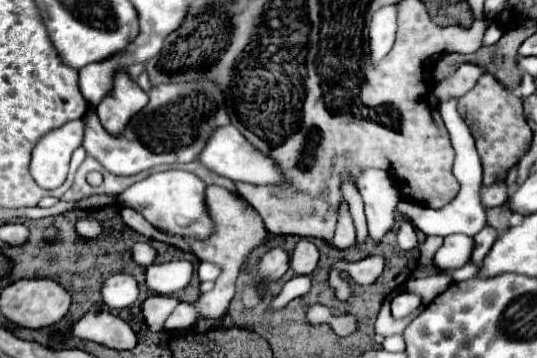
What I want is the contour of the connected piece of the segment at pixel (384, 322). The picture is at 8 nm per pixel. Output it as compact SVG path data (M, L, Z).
M386 300L378 313L378 320L376 320L374 330L376 330L376 334L382 334L382 336L390 336L390 334L402 334L402 332L404 332L404 328L406 328L406 326L412 322L412 318L416 318L416 316L418 316L418 314L420 314L424 308L426 308L426 304L422 304L422 308L416 308L416 310L412 312L412 316L398 320L398 318L394 318L394 316L390 314L390 304Z

